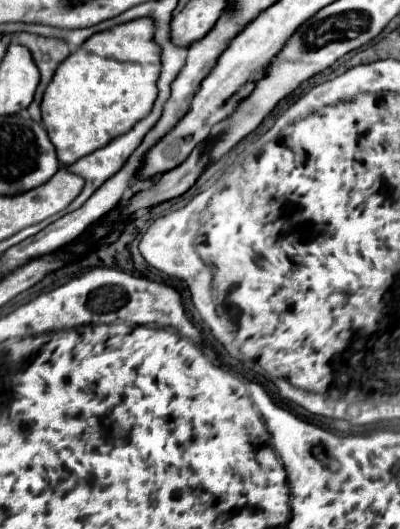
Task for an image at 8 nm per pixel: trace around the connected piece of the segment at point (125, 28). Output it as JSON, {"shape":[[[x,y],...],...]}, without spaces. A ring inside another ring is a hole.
{"shape":[[[139,17],[123,25],[115,25],[103,33],[91,35],[79,49],[75,49],[55,71],[41,103],[43,123],[57,149],[57,157],[63,165],[71,165],[77,159],[105,147],[115,137],[127,133],[137,121],[151,113],[155,97],[159,93],[157,79],[161,73],[161,47],[155,43],[153,19]]]}

